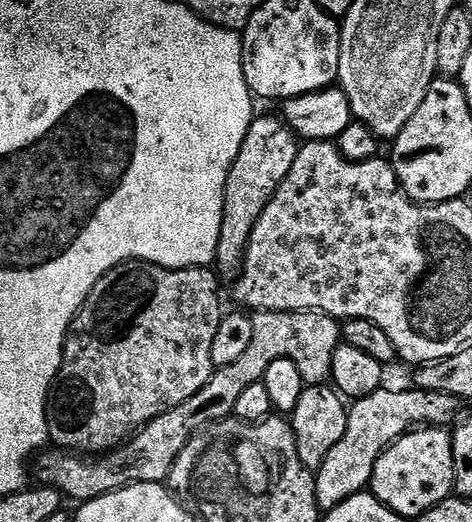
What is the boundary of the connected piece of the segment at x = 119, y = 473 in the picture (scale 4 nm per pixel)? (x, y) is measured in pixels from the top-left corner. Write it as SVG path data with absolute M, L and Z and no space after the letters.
M256 311L251 314L254 323L254 340L250 348L242 354L242 359L230 363L230 367L222 367L213 372L212 377L198 391L198 395L190 395L186 403L158 415L143 429L133 433L123 445L112 449L109 453L100 456L77 455L71 451L44 451L31 462L30 469L41 486L57 489L65 498L73 497L76 503L93 501L107 493L113 493L119 489L125 489L127 485L138 483L164 483L167 482L170 471L178 459L178 455L190 443L190 439L196 436L202 429L207 429L215 421L227 421L234 414L234 407L238 404L238 398L246 392L246 387L264 380L266 367L274 363L274 359L290 359L302 371L302 379L305 386L325 384L332 376L332 364L334 363L334 351L342 344L342 329L335 317L327 317L325 313L279 313L278 311Z

